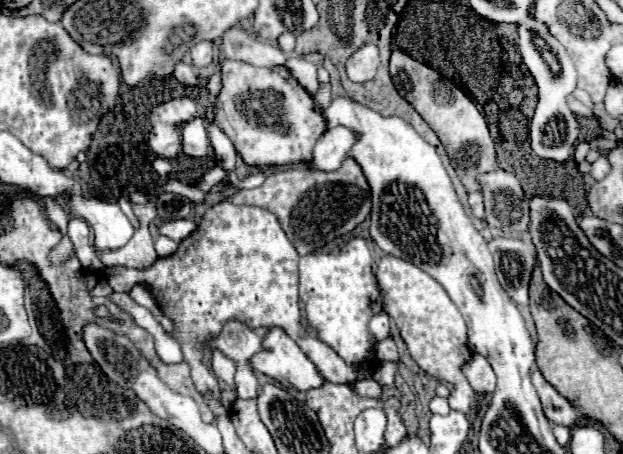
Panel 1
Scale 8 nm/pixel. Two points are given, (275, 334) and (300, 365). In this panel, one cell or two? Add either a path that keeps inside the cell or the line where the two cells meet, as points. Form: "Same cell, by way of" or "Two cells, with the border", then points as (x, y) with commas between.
Same cell, by way of (284, 360)

